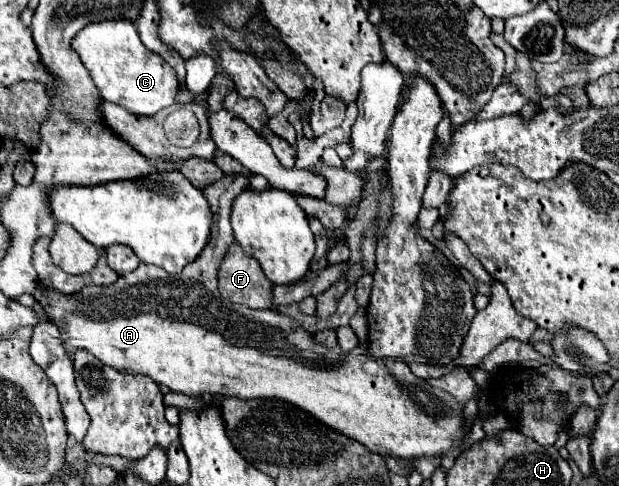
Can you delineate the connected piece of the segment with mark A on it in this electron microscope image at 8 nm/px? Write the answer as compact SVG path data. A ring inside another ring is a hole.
M223 176L203 190L213 214L211 238L203 252L189 262L181 274L169 276L163 268L141 262L137 270L119 276L113 286L87 286L73 296L63 296L39 286L33 296L43 304L47 318L57 326L63 326L63 334L67 336L65 344L85 348L105 364L129 370L131 374L145 374L157 384L187 396L209 394L237 396L243 400L277 398L289 402L383 458L419 460L429 454L445 454L453 444L463 440L467 432L463 430L463 408L459 402L451 394L433 388L427 380L417 378L403 360L373 358L367 352L367 344L359 344L343 354L339 346L327 348L319 344L299 322L277 310L251 310L221 298L215 284L217 266L233 242L229 224L233 200L247 188L247 184L249 180L245 176Z

